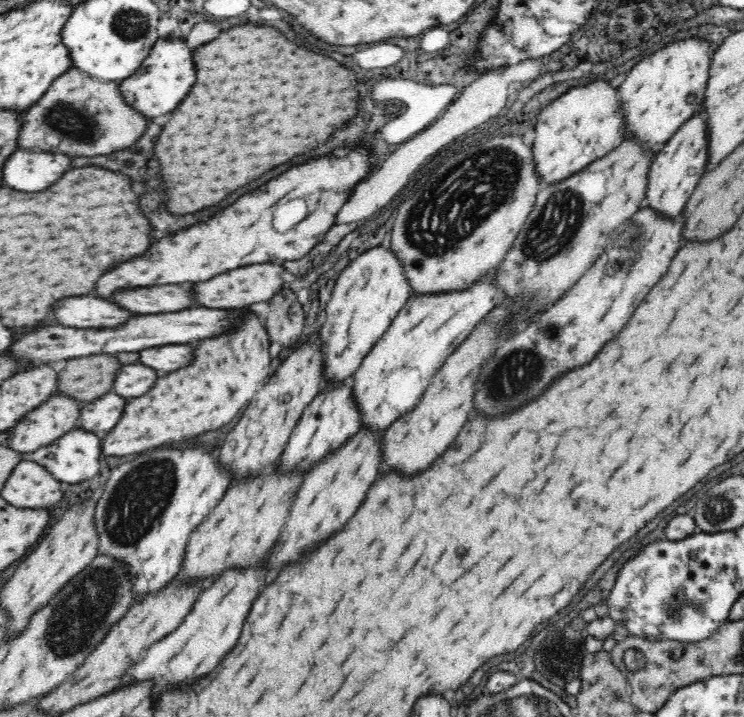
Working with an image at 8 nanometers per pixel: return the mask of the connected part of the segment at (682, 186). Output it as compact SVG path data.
M703 109L694 113L690 120L682 124L672 138L655 153L648 172L648 188L646 188L643 205L654 209L658 215L674 218L682 214L688 198L692 196L707 170L708 127L706 127L706 120L706 111Z

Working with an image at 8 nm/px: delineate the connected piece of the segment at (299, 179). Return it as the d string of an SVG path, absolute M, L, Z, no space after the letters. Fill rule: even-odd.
M366 145L350 146L348 150L346 158L330 154L298 164L266 182L262 190L240 196L232 206L212 216L206 226L190 226L154 242L142 256L104 274L96 284L98 294L108 298L122 288L200 282L248 264L301 259L324 240L326 232L335 225L340 208L372 170L370 149Z

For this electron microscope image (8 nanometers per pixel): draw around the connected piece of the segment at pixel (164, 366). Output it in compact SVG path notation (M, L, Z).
M174 344L174 346L162 346L162 348L148 348L144 352L139 351L140 363L154 368L154 370L176 370L182 366L188 366L194 360L192 348L188 344Z

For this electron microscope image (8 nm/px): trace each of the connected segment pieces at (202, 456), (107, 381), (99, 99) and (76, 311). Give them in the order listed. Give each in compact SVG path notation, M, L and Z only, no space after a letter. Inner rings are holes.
M192 446L192 448L160 448L160 450L150 450L150 452L144 452L144 454L138 454L134 460L130 462L124 462L120 464L118 468L112 470L109 478L106 481L106 492L102 493L100 500L98 500L98 506L96 506L96 530L100 534L100 554L110 555L114 559L120 559L122 563L126 563L127 575L130 576L130 583L132 583L132 593L134 593L134 600L142 600L146 595L151 592L160 590L165 587L172 579L176 578L180 574L180 564L184 560L184 554L186 554L186 544L192 531L210 514L210 511L222 500L222 497L226 494L226 491L231 485L230 473L220 467L220 463L214 456L214 448L210 446Z
M94 354L71 359L57 373L57 390L80 403L102 398L113 388L122 363L114 354Z
M72 66L68 72L64 72L62 76L52 81L50 88L36 104L25 110L17 142L20 148L38 148L46 152L62 152L68 156L102 156L102 154L128 148L128 144L134 144L144 134L146 124L148 124L146 118L134 112L123 99L118 82L92 78L79 68Z
M74 296L54 304L52 316L56 324L72 328L116 328L134 314L102 298Z

